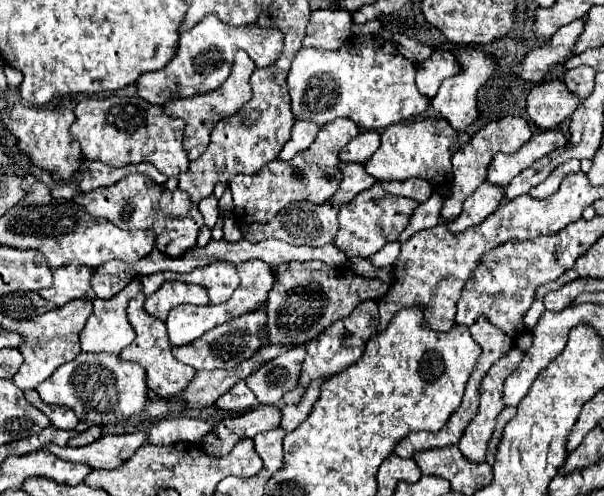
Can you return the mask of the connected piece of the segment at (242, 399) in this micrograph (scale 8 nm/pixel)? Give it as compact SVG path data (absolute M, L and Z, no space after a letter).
M239 380L229 392L225 392L225 394L215 402L215 406L221 408L221 410L243 412L243 410L249 410L249 408L257 406L257 398L255 398L255 394L247 388L245 380Z

